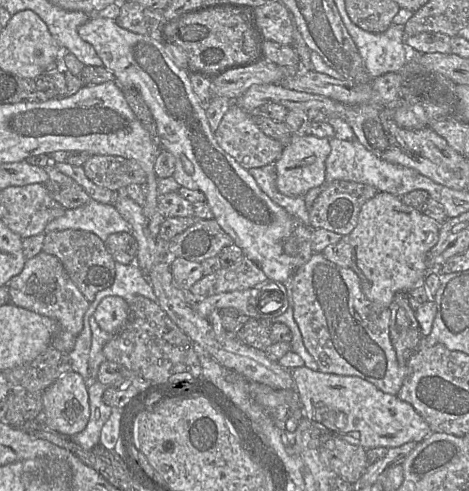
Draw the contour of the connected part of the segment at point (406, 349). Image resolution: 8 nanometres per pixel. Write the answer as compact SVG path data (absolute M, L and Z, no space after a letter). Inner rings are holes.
M398 292L388 306L390 310L389 335L398 363L406 366L417 350L421 339L420 326L408 302L408 292Z

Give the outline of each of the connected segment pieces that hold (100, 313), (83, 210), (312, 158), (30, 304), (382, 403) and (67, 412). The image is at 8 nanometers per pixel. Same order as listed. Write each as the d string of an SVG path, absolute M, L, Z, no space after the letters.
M107 296L97 306L93 317L102 330L116 334L125 327L129 319L129 306L122 297Z
M92 199L81 207L66 210L64 215L49 222L43 233L46 235L67 229L92 232L103 242L113 233L131 233L131 225L112 204L102 204Z
M293 134L291 142L284 146L276 166L276 186L284 195L305 197L309 190L320 186L325 181L325 162L331 152L329 139L318 138L312 134L300 136Z
M41 251L35 257L26 260L22 271L12 277L7 285L12 304L56 321L57 331L51 346L68 355L83 328L83 317L90 303L71 280L60 260Z
M306 366L292 369L291 375L305 416L321 434L367 450L394 448L411 441L420 443L433 433L412 405L400 400L397 395L382 392L363 378L314 371Z
M68 371L43 391L45 423L68 436L83 431L89 421L88 387L81 375Z

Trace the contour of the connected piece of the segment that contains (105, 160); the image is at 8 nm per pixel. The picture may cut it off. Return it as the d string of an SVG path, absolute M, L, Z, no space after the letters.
M93 155L82 165L85 175L97 186L113 192L129 184L143 184L146 174L134 160L112 155Z

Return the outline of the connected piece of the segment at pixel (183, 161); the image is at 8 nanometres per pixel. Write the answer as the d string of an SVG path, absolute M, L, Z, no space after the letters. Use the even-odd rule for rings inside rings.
M94 17L90 18L86 23L78 28L79 36L89 43L97 55L101 59L103 66L109 70L115 76L115 81L121 88L133 88L135 89L143 98L144 102L150 109L152 116L155 120L158 136L160 139L162 150L166 150L170 152L175 158L175 166L173 178L181 187L185 187L192 190L199 190L205 195L205 201L209 205L214 219L220 225L220 227L232 238L233 243L239 246L243 250L243 254L248 257L250 260L254 261L259 267L263 270L267 278L278 281L278 282L286 282L288 281L294 272L303 264L305 264L313 255L313 250L311 248L311 231L312 228L310 226L306 226L299 221L297 221L292 215L290 215L284 208L277 205L273 202L267 194L265 194L258 186L254 178L248 172L248 170L244 169L233 157L227 154L221 146L217 143L214 138L213 132L210 129L206 114L205 114L205 105L203 105L196 94L192 89L192 85L190 82L189 74L190 72L185 69L179 68L175 62L169 57L169 55L165 51L165 40L161 41L158 37L151 37L148 35L141 35L133 33L129 30L126 30L120 27L114 19L109 18L100 18Z

